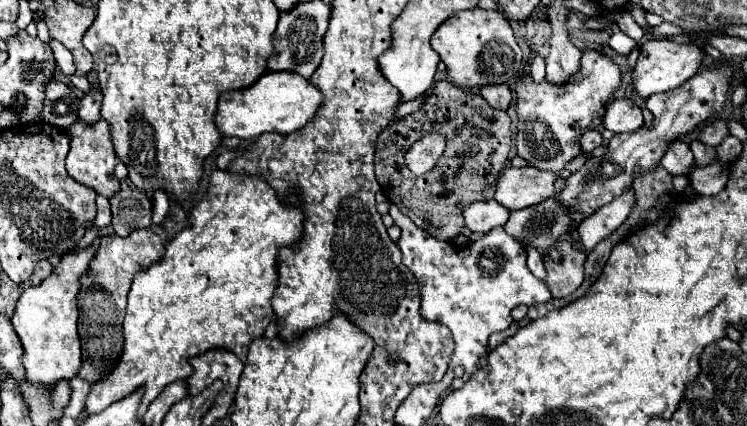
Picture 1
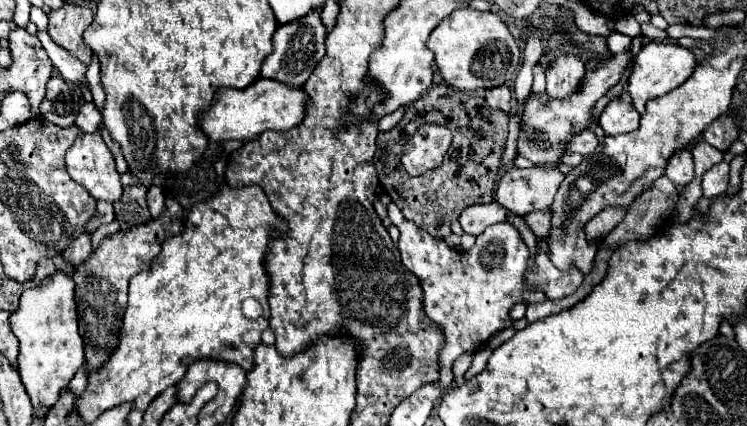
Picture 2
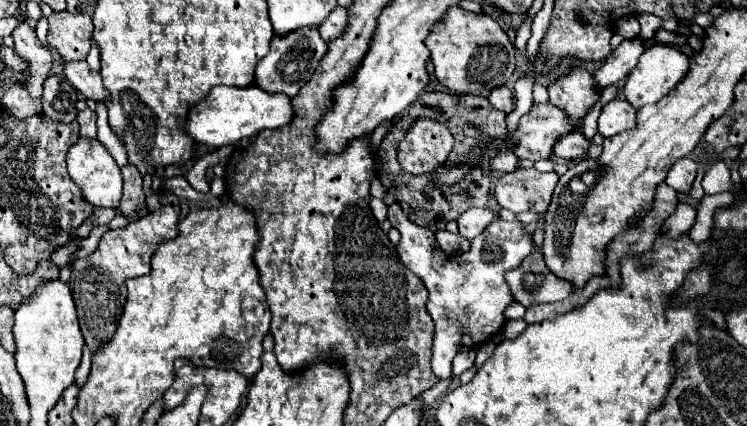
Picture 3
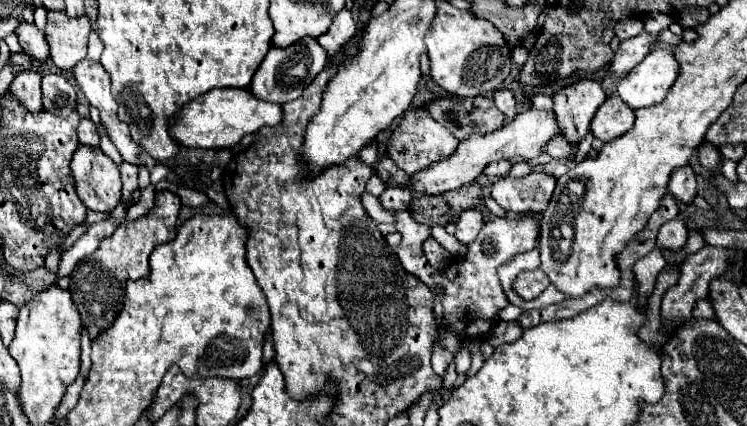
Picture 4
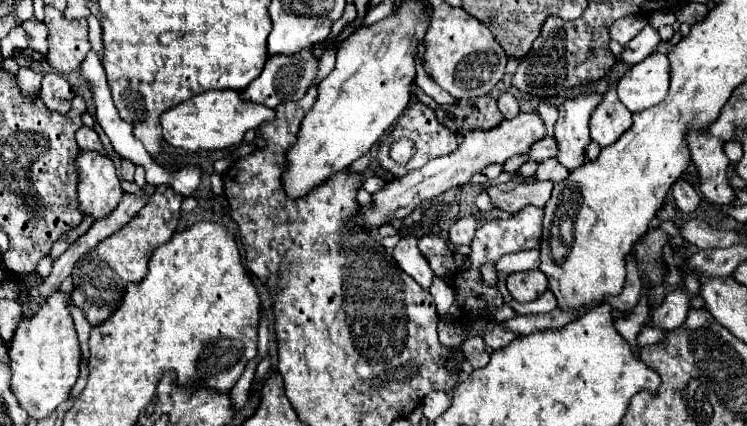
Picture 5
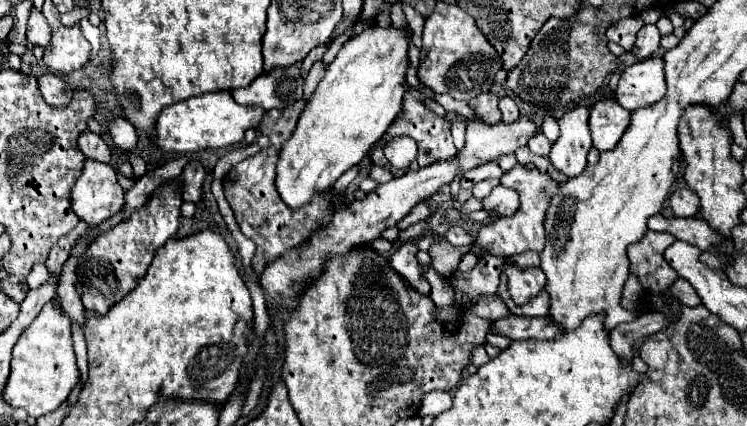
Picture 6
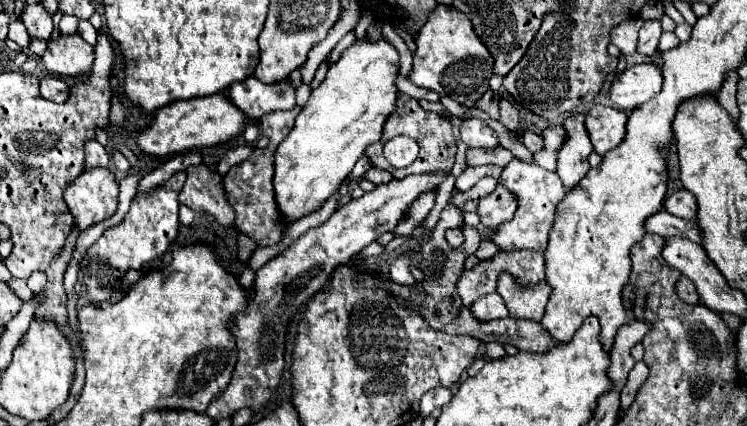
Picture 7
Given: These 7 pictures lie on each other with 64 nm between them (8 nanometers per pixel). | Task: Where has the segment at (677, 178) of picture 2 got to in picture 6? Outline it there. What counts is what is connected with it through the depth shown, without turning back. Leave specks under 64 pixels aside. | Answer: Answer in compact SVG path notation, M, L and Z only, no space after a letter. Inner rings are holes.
M682 188L670 194L670 208L680 218L692 218L700 208L700 200L696 192L692 192L690 188Z

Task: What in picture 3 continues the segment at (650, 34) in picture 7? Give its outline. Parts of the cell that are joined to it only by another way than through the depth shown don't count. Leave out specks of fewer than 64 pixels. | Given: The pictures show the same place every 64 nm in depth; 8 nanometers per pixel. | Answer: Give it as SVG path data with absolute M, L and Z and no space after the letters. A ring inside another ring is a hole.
M634 38L634 40L624 40L610 56L608 60L596 70L594 74L594 80L606 88L610 84L616 84L620 82L622 78L626 78L630 74L630 70L638 64L638 58L640 54L646 50L644 42L640 38Z

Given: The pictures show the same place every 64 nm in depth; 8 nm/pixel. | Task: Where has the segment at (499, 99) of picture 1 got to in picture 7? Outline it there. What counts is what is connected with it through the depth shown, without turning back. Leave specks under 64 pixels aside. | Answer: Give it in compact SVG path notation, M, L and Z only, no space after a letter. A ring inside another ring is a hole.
M500 100L500 118L498 118L508 130L518 130L518 110L508 102Z

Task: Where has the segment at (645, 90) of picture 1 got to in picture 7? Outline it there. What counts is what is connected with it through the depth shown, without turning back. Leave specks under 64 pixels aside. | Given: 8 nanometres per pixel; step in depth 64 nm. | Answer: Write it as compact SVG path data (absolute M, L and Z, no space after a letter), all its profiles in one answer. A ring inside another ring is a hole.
M634 64L626 68L618 80L612 80L610 86L610 100L614 106L632 112L640 104L648 102L652 96L656 96L662 90L662 72L650 64Z

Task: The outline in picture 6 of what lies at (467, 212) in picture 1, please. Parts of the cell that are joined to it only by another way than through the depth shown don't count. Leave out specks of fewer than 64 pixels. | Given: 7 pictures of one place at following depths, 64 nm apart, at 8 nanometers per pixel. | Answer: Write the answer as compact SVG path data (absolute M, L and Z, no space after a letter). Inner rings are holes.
M460 224L450 226L448 232L444 234L444 238L446 238L452 246L468 246L468 244L472 244L472 236L470 236L470 232L466 232L464 226L460 226Z

